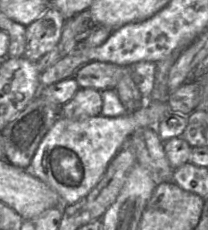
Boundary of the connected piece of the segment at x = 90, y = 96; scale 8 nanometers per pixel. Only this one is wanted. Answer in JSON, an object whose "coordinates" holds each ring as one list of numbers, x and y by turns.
{"coordinates":[[79,88,76,94,59,109,59,116,71,120,82,120,99,115,102,109,101,91]]}

